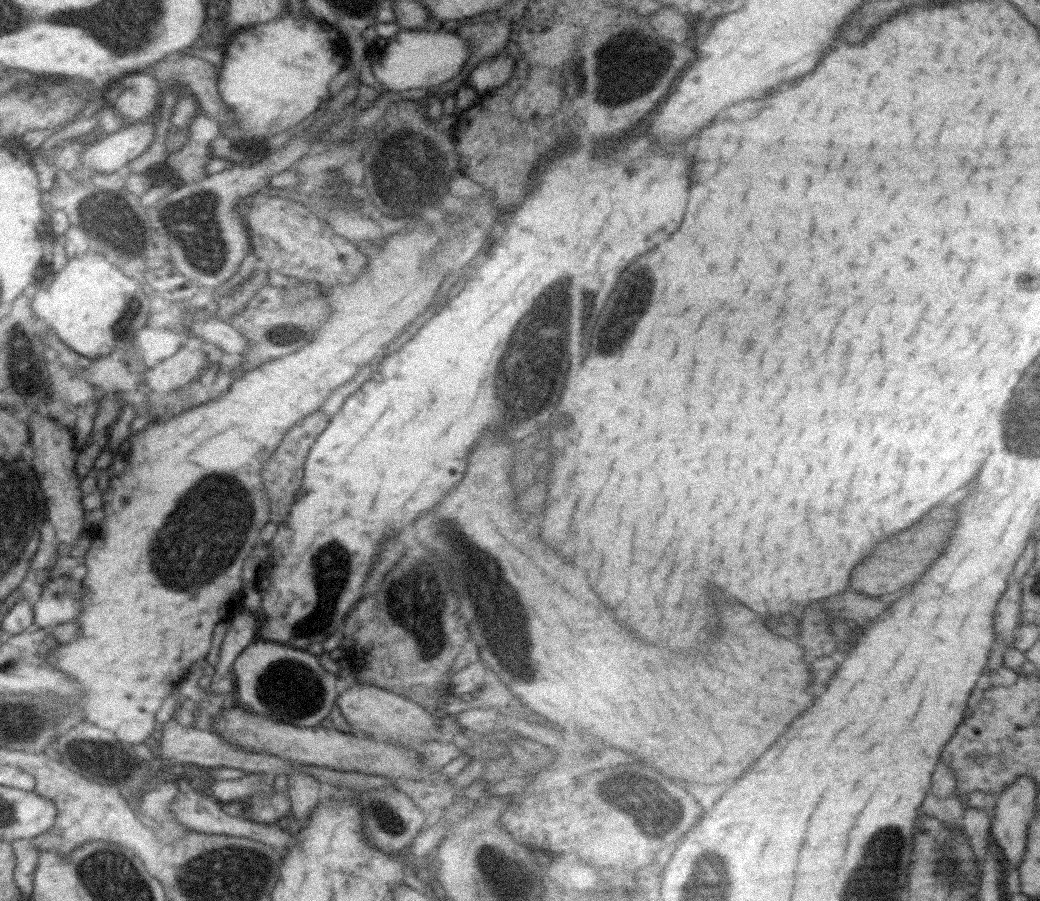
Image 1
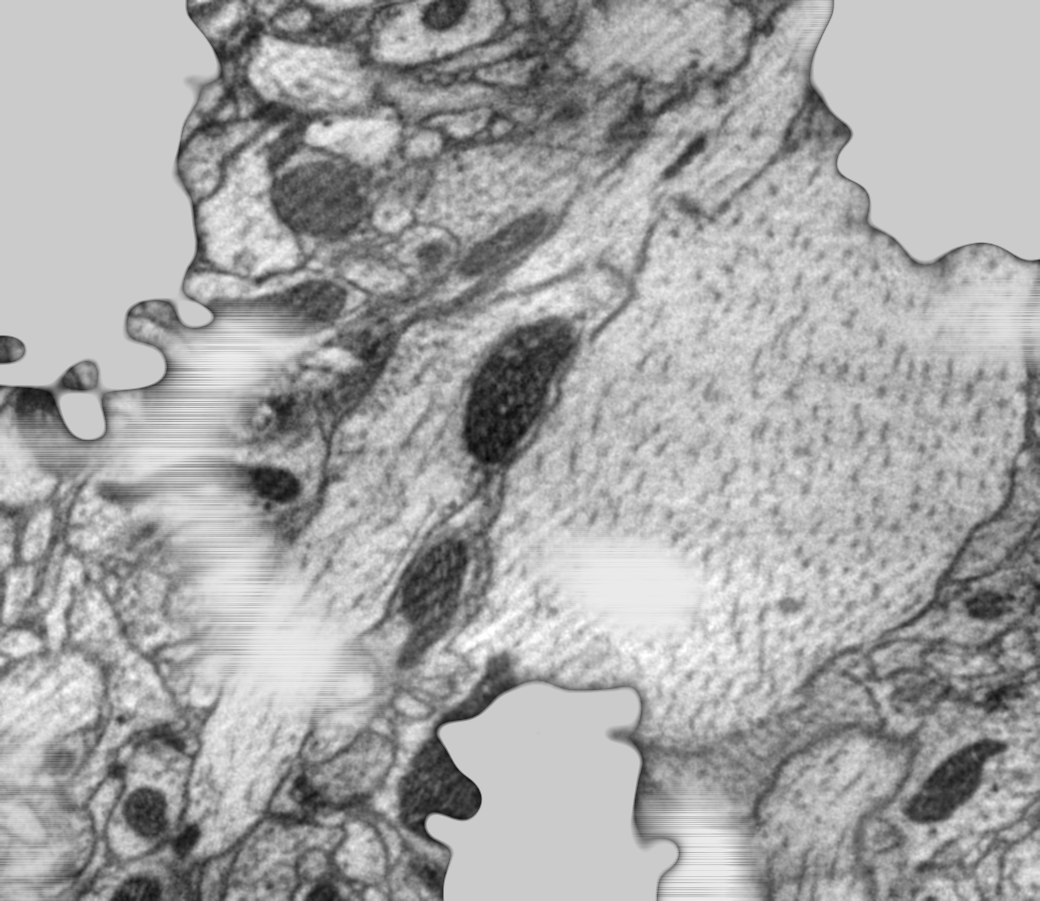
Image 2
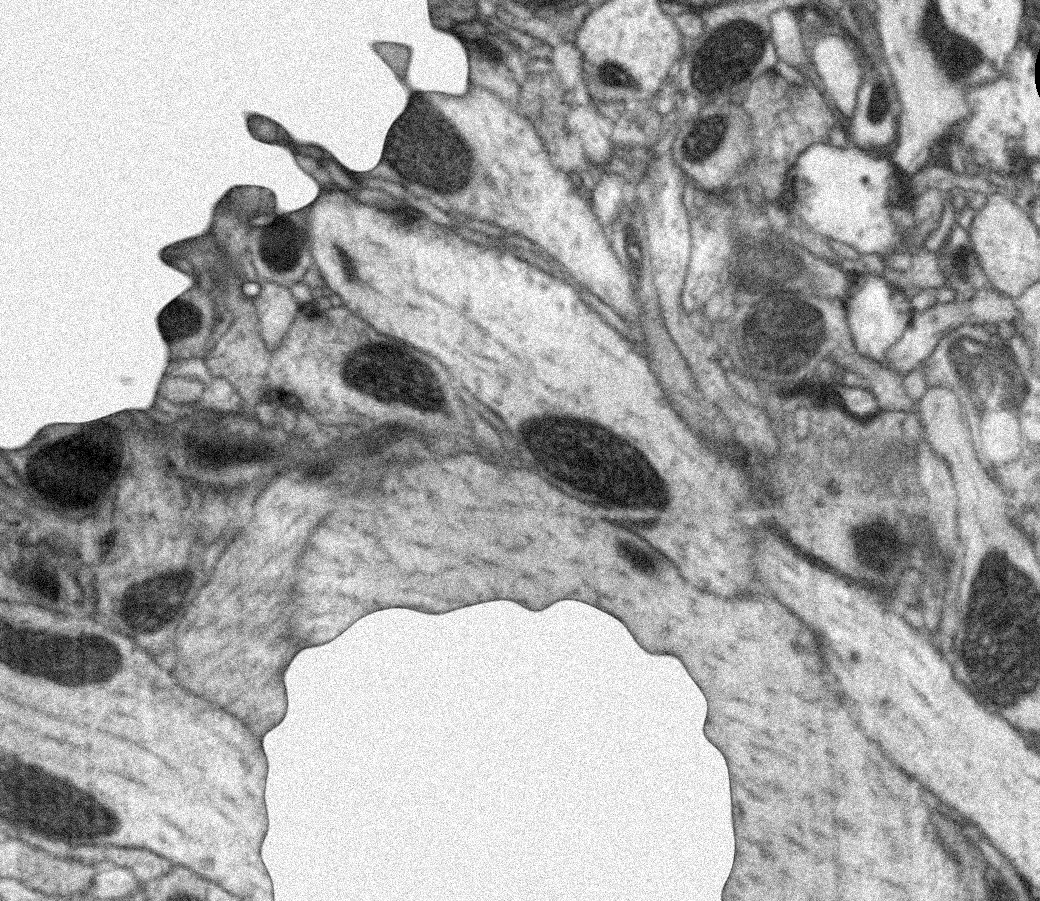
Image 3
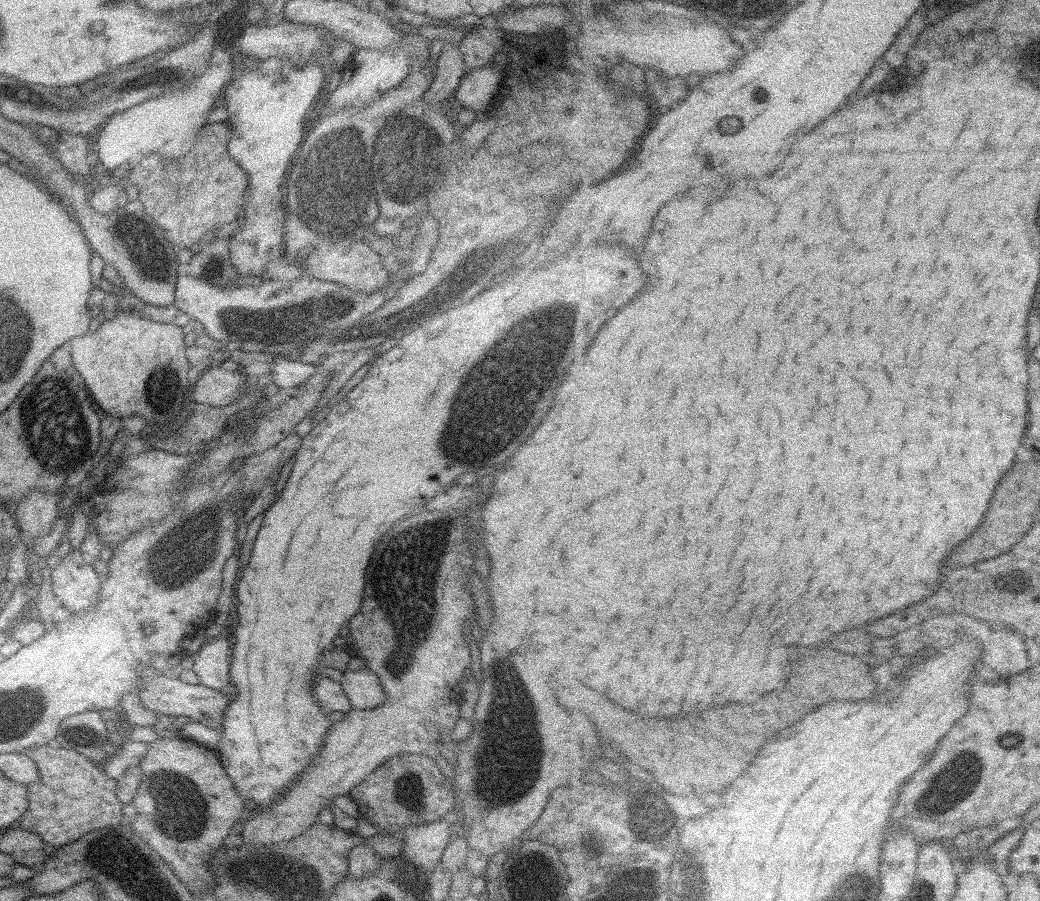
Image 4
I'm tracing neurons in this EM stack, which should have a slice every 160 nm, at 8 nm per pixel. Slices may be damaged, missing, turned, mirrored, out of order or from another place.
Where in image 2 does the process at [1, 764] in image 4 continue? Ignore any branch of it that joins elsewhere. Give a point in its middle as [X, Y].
[11, 813]

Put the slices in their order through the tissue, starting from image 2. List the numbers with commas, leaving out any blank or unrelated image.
2, 4, 3, 1

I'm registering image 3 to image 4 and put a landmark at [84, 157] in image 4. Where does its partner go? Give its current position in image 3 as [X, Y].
[812, 6]

